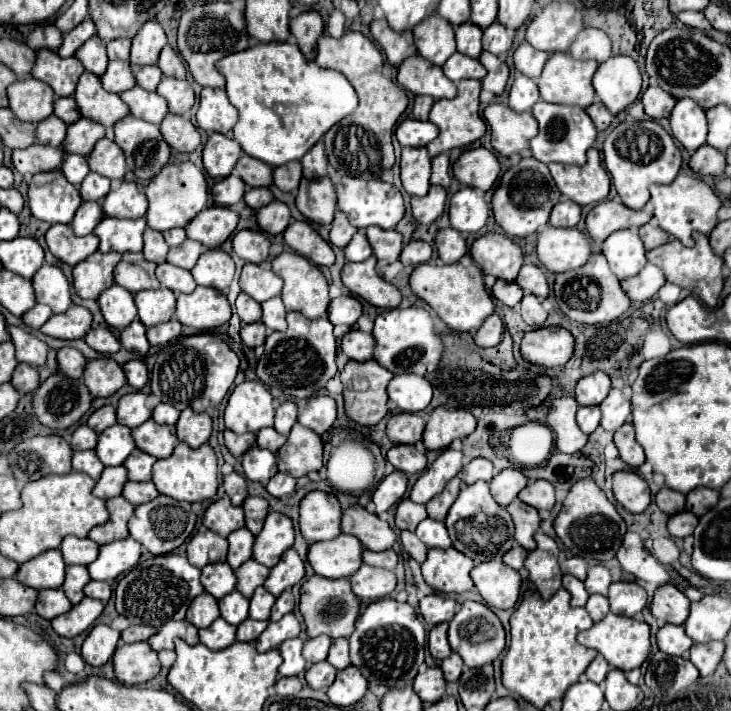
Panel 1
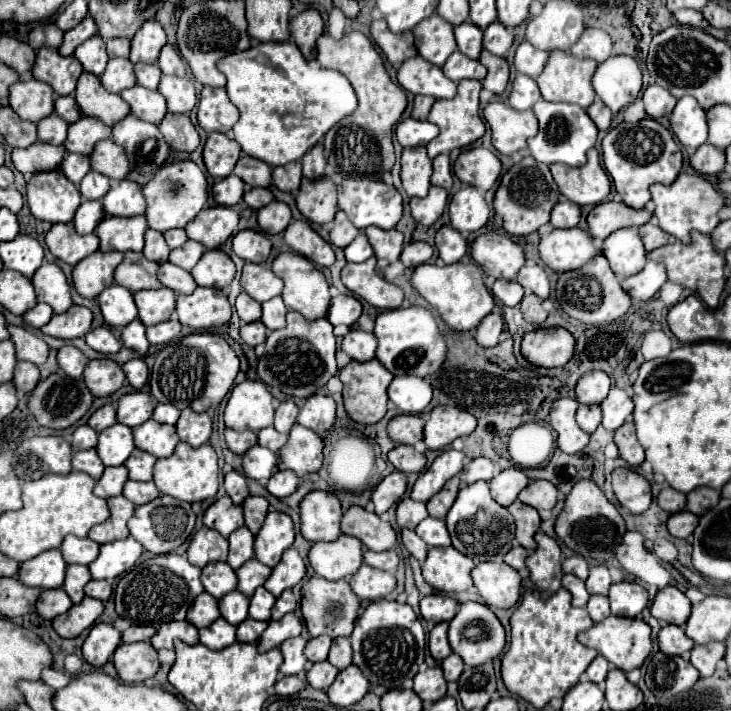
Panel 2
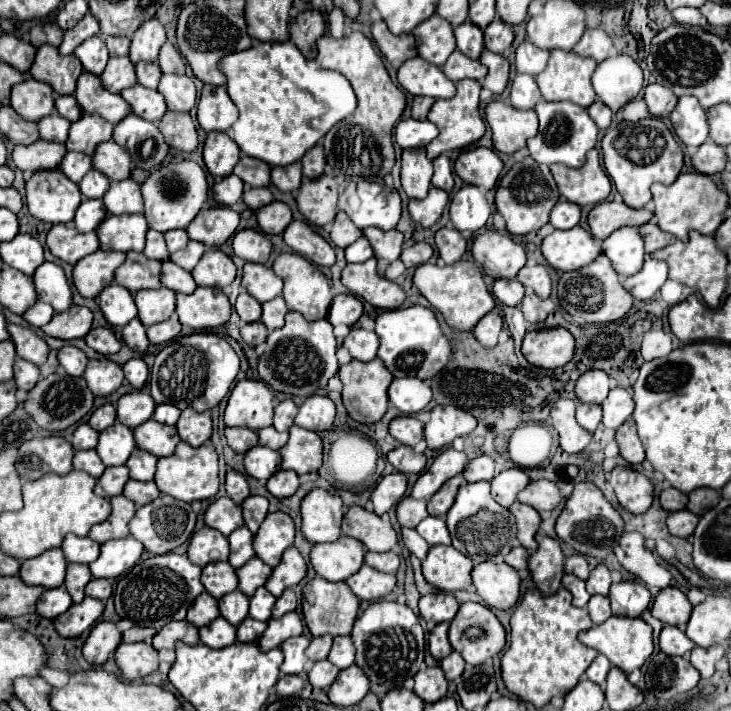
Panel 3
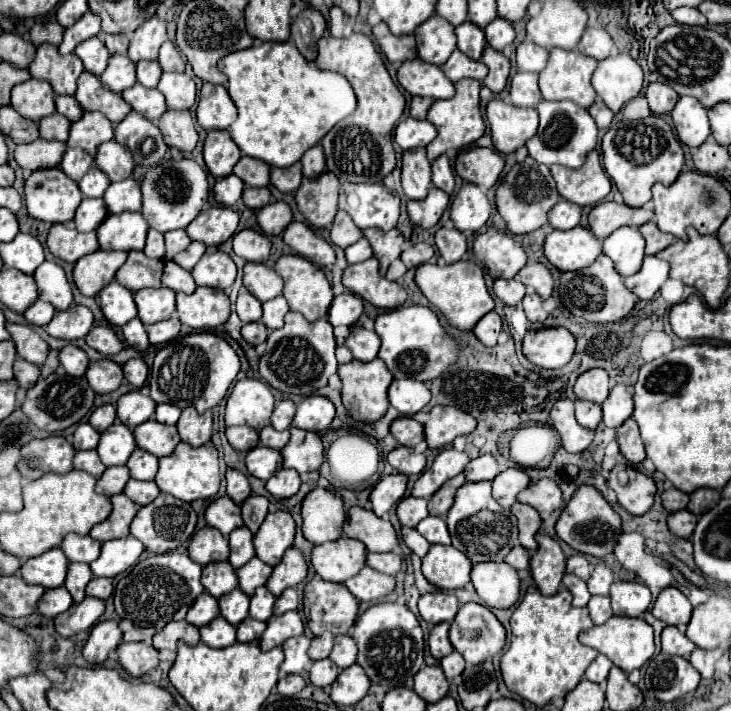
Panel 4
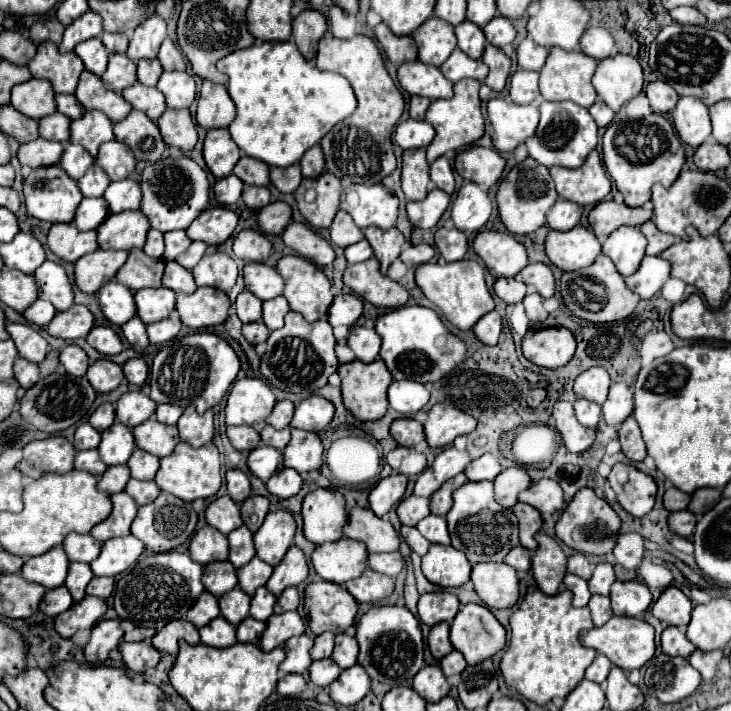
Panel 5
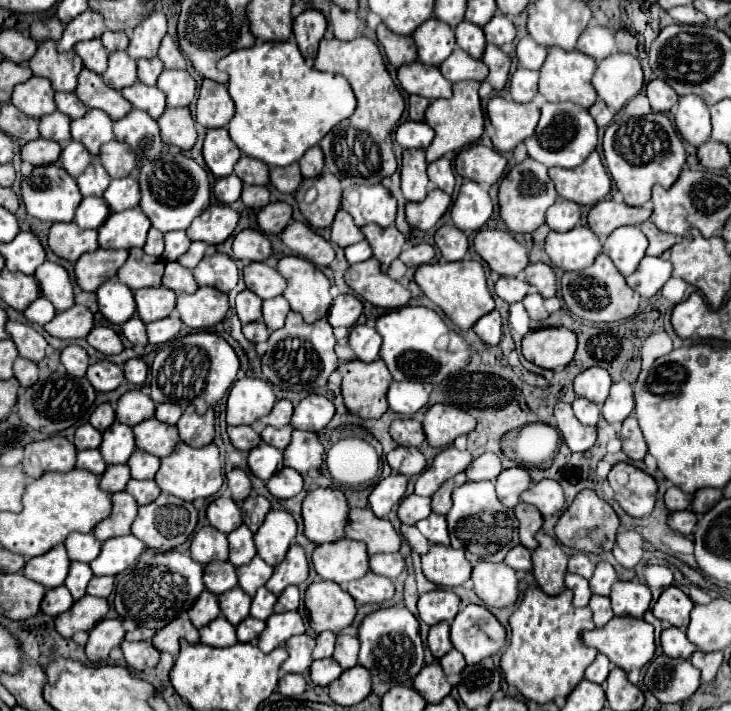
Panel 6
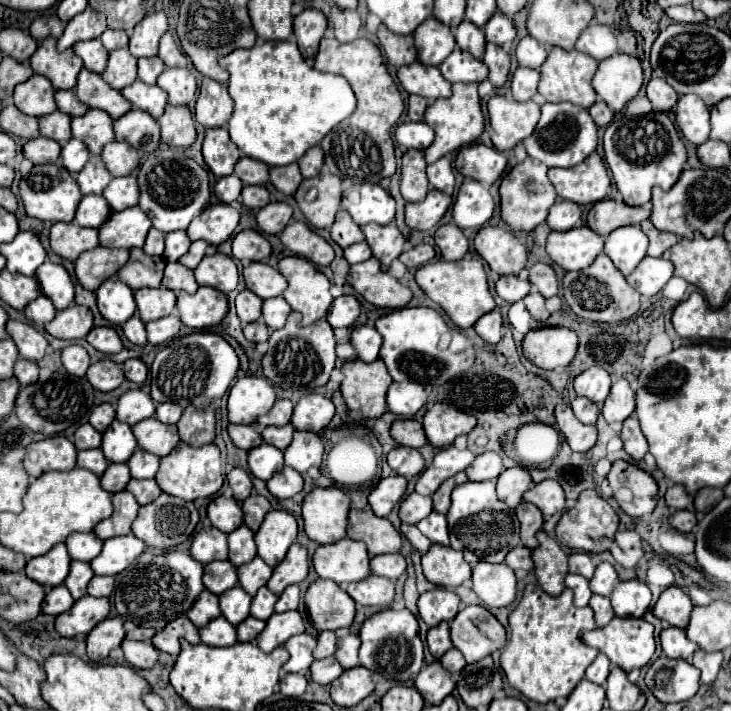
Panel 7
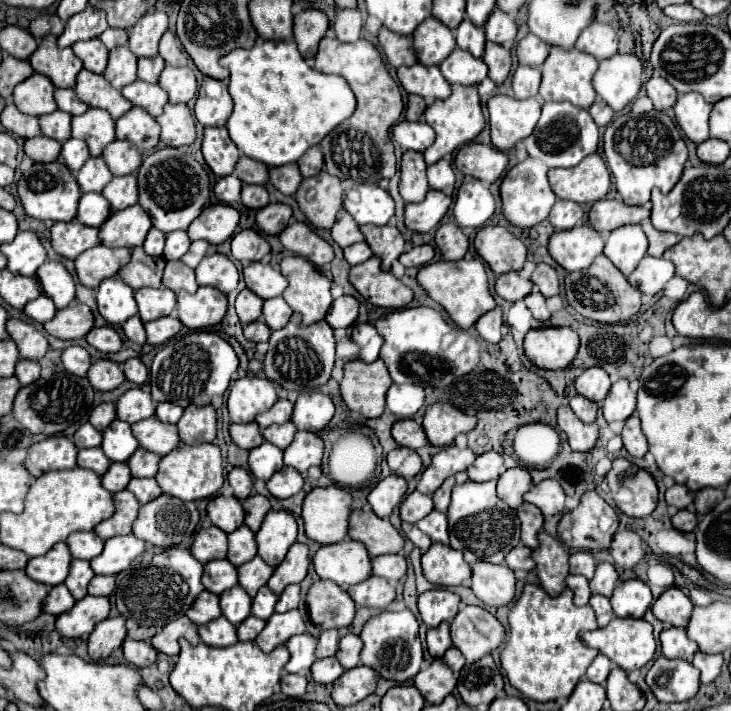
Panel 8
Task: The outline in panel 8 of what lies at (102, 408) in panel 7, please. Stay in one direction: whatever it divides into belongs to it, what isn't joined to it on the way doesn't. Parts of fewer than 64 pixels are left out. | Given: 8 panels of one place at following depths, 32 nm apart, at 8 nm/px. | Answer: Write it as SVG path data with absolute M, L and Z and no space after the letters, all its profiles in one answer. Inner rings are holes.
M104 402L104 404L98 404L98 406L92 410L92 414L90 414L90 424L92 424L96 430L104 432L104 428L108 428L108 424L110 424L114 418L116 418L116 408L114 408L114 404Z

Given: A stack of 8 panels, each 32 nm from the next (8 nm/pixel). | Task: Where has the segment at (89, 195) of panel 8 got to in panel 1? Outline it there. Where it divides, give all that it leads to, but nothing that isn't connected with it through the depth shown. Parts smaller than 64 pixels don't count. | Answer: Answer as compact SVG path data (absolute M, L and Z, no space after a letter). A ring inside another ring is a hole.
M82 202L72 220L72 228L76 230L76 236L86 236L96 228L96 224L102 218L104 218L104 210L100 202Z

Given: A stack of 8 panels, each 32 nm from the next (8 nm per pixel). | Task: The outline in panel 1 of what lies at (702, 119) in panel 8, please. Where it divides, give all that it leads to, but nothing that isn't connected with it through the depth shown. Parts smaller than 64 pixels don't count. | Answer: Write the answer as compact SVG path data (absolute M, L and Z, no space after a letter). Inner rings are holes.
M680 98L670 114L672 136L688 150L694 152L706 142L706 114L692 98Z

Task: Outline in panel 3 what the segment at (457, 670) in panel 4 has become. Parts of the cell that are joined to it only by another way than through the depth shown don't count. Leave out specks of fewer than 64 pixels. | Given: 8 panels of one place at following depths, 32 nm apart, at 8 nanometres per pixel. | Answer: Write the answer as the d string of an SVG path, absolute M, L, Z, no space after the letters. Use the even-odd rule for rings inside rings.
M452 652L444 660L440 660L440 666L442 666L446 678L454 680L454 678L458 678L464 672L464 658L458 652Z

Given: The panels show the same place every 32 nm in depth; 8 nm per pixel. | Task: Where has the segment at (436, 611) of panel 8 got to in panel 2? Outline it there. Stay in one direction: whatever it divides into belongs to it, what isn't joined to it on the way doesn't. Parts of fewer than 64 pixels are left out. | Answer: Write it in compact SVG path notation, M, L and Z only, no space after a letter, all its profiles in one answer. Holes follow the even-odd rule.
M434 592L420 600L420 614L426 622L432 622L432 624L450 622L456 612L458 612L458 602L448 594Z

